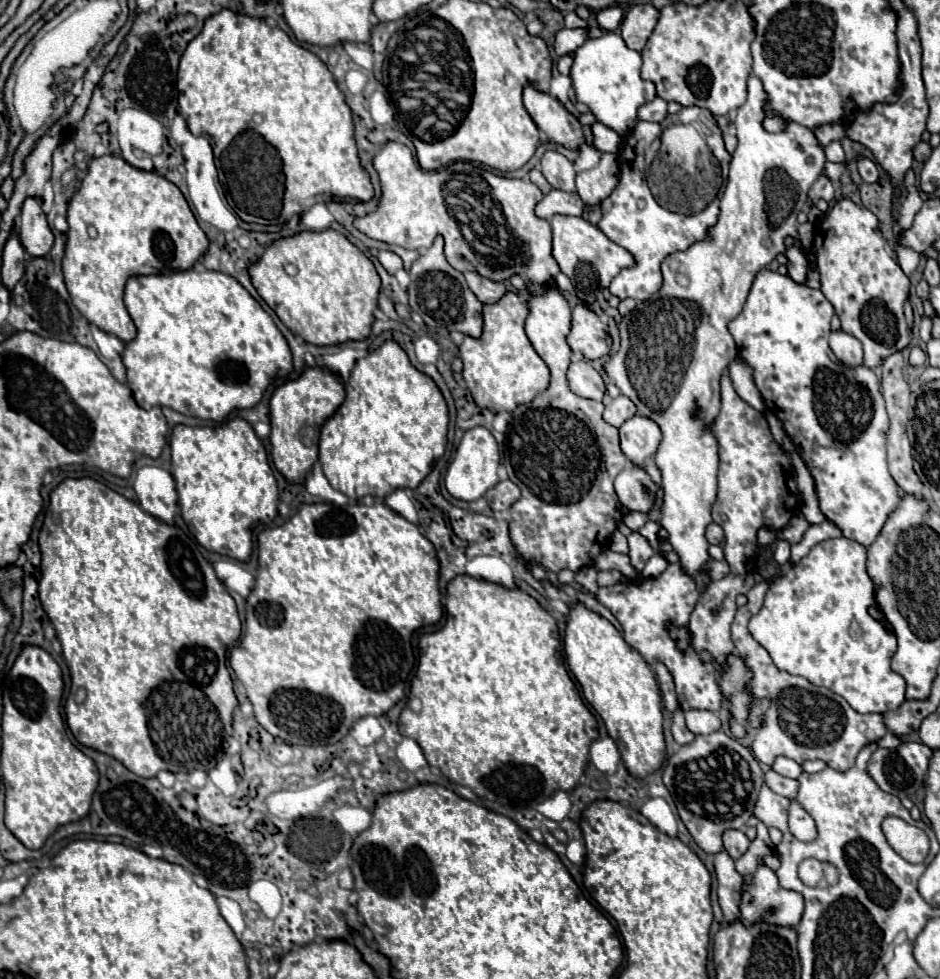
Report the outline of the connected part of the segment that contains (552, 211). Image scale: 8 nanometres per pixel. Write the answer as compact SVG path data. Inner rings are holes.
M552 189L536 205L536 215L546 219L546 221L550 221L552 215L556 215L556 213L560 213L560 215L582 215L582 211L584 211L584 203L578 197L578 193L566 193L566 191L558 191L558 189Z

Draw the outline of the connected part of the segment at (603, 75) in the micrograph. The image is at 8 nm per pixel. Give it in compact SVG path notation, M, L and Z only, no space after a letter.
M610 31L598 39L588 39L582 47L576 49L574 65L570 71L576 101L588 105L602 125L626 137L638 121L638 107L656 97L654 83L642 81L640 67L642 67L640 53L628 49L618 33Z

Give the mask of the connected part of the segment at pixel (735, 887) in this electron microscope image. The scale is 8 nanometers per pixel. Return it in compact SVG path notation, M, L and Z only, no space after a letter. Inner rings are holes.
M720 851L714 855L714 869L718 879L720 907L724 911L726 923L732 923L738 919L738 911L740 911L738 905L742 897L744 877L734 869L734 859L726 851Z

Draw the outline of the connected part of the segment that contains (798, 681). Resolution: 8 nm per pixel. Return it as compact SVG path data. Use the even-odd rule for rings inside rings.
M768 581L754 585L746 595L748 603L744 607L738 607L736 617L732 621L732 641L736 645L736 651L744 655L746 665L754 671L754 679L750 681L754 697L772 699L772 705L764 715L764 727L754 737L752 751L758 761L774 761L778 755L794 759L800 765L804 761L822 759L828 763L828 767L836 771L846 771L846 767L854 765L854 759L864 745L876 743L880 737L888 733L884 725L884 715L878 713L862 715L854 711L846 703L846 699L842 699L834 691L826 687L816 687L804 677L794 677L786 671L780 671L772 663L768 651L756 639L752 639L748 631L748 621L754 613L760 611L766 591ZM780 723L784 723L784 729Z

